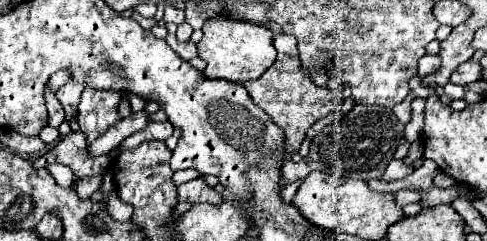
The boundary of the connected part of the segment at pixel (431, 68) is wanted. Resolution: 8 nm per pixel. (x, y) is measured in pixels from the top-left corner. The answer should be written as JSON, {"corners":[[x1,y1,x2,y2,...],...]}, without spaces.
{"corners":[[425,54,425,56,419,60,419,76,421,76,421,78,425,78,425,76,429,76,429,74,435,74,439,68,441,68,441,58,439,58,439,56]]}

